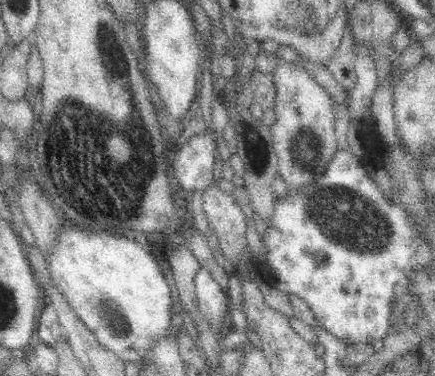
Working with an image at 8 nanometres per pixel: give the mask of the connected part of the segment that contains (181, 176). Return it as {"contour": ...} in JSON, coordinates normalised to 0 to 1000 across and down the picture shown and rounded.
{"contour":[[[494,351],[444,362],[434,378],[418,378],[414,399],[389,434],[389,468],[407,479],[407,500],[444,513],[467,511],[492,489],[490,449],[501,375]]]}

